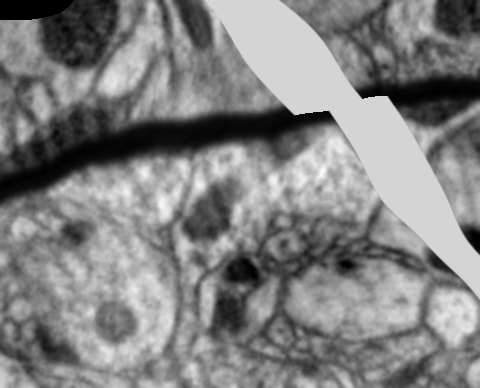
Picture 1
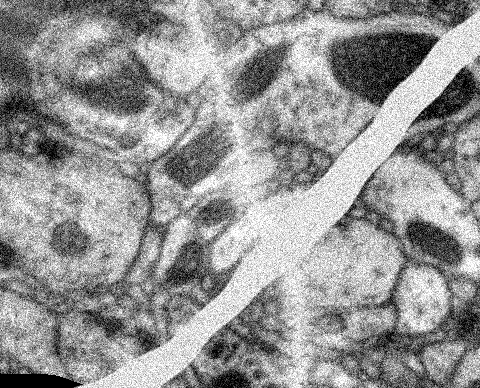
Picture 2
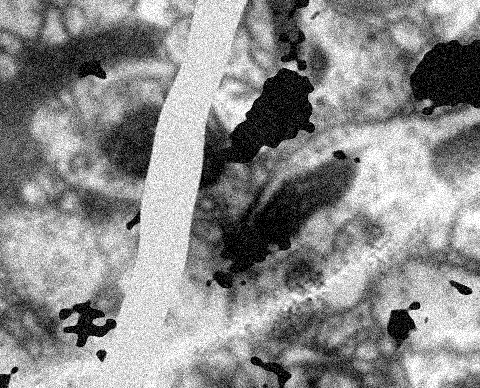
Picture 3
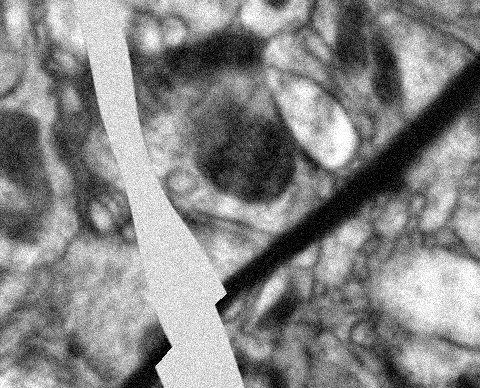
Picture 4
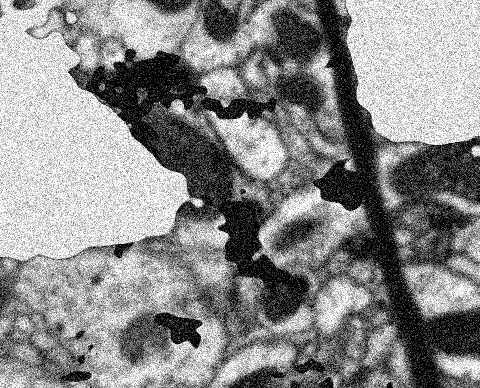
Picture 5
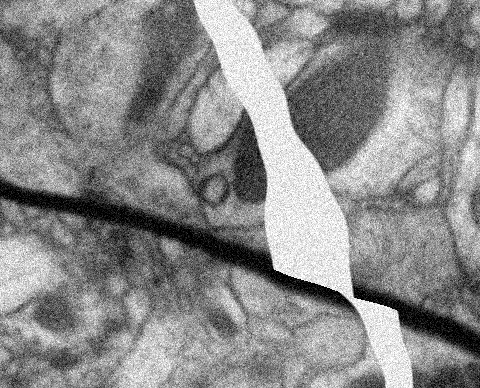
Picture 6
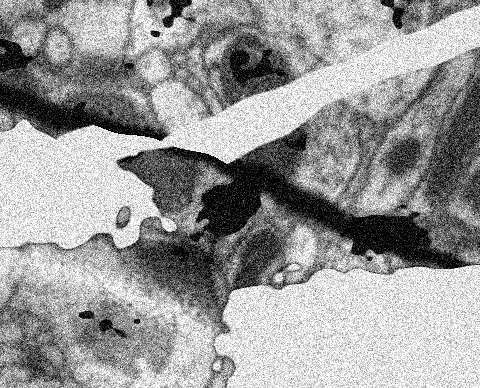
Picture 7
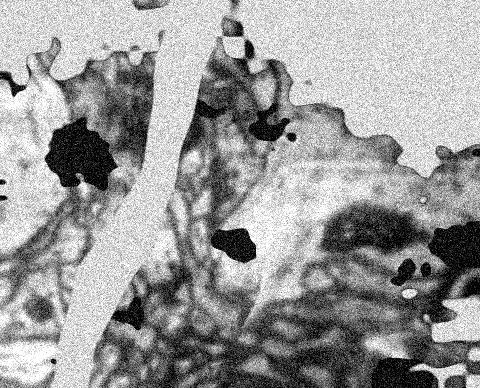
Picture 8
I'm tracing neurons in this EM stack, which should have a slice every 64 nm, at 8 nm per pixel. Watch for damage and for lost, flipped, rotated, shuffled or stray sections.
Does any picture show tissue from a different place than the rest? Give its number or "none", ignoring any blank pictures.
8

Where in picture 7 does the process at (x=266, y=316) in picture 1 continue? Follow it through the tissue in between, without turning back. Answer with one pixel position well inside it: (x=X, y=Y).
(x=303, y=248)

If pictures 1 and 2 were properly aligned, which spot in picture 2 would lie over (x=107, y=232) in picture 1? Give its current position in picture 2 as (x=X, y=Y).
(x=84, y=154)

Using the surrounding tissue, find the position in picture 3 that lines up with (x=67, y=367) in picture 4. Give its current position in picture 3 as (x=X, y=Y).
(x=13, y=322)

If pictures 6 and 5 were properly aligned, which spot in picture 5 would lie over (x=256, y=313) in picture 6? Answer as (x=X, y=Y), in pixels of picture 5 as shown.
(x=193, y=387)

